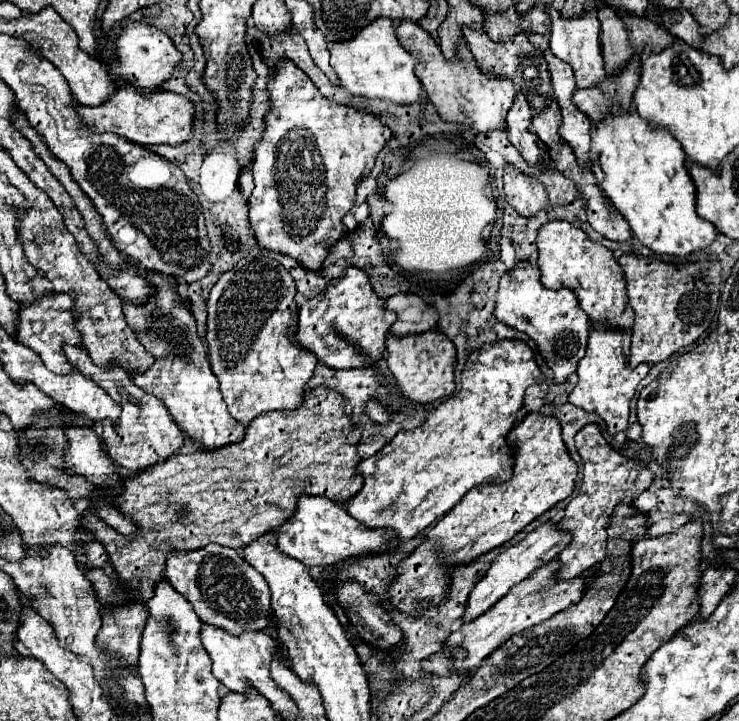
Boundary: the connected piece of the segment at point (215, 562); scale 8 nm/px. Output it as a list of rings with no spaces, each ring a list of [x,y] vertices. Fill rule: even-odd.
[[[206,545],[196,551],[170,551],[166,559],[166,579],[194,607],[196,615],[210,625],[230,633],[260,631],[268,625],[270,593],[258,571],[238,555],[238,551],[222,545]]]

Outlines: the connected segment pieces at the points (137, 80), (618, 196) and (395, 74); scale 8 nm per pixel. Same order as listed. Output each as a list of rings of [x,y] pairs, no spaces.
[[[128,23],[116,41],[114,59],[114,65],[118,67],[118,73],[124,77],[124,81],[138,89],[144,89],[142,93],[150,93],[156,91],[166,79],[170,79],[172,69],[182,59],[182,53],[174,47],[172,39],[156,27],[148,23]]]
[[[616,113],[608,115],[602,123],[598,123],[592,135],[594,135],[592,171],[598,179],[598,187],[630,223],[634,237],[640,245],[646,245],[656,255],[670,255],[682,259],[698,249],[706,249],[716,239],[718,235],[716,227],[698,217],[696,213],[696,187],[686,169],[686,157],[682,153],[682,145],[678,145],[678,141],[674,141],[674,137],[666,133],[666,129],[652,127],[636,113]]]
[[[382,17],[372,21],[366,29],[362,29],[352,41],[330,45],[330,65],[334,67],[340,85],[348,89],[352,95],[368,97],[368,99],[382,99],[398,105],[412,105],[420,101],[422,83],[414,75],[414,57],[404,51],[396,37],[396,27],[390,19]]]

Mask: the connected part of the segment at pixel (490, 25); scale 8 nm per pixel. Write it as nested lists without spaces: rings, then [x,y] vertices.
[[[514,9],[506,11],[506,13],[484,13],[486,17],[486,27],[484,31],[488,33],[488,37],[492,41],[502,41],[506,37],[518,35],[518,33],[526,33],[530,35],[530,19],[526,15],[518,15]]]

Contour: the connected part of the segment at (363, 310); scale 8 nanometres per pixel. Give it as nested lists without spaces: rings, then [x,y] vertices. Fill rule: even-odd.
[[[348,267],[346,275],[328,285],[328,289],[312,299],[308,299],[298,313],[298,327],[294,333],[294,341],[304,349],[312,351],[318,357],[318,363],[328,365],[330,369],[354,369],[376,365],[384,357],[384,339],[390,325],[396,321],[392,311],[384,309],[384,303],[374,293],[368,275],[356,267]]]

